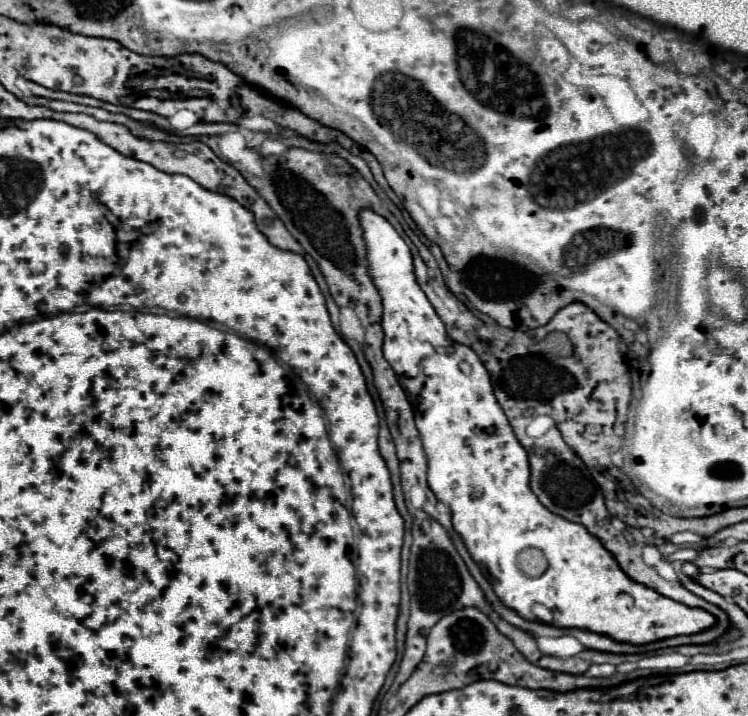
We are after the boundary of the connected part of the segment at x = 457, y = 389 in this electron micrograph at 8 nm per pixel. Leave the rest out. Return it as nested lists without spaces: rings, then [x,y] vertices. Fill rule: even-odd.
[[[371,208],[359,212],[359,222],[363,228],[363,240],[367,246],[367,264],[369,276],[375,288],[381,294],[383,316],[381,326],[385,332],[383,338],[383,356],[399,376],[405,386],[405,392],[411,402],[417,404],[423,416],[415,416],[417,430],[421,434],[423,450],[427,456],[429,472],[427,482],[433,490],[435,498],[449,506],[453,530],[463,538],[463,544],[471,558],[487,572],[487,580],[493,584],[493,592],[507,606],[513,608],[521,618],[533,620],[531,606],[533,602],[543,604],[555,616],[555,626],[561,628],[579,628],[595,634],[609,636],[617,642],[629,644],[649,644],[663,638],[673,638],[679,634],[697,634],[715,624],[715,616],[701,610],[691,608],[671,598],[661,596],[653,588],[647,588],[635,580],[631,580],[613,558],[613,554],[595,538],[583,524],[569,522],[553,512],[549,512],[539,498],[529,488],[529,456],[527,450],[513,436],[513,428],[509,426],[503,408],[495,400],[491,376],[479,356],[463,346],[449,340],[443,322],[427,300],[425,292],[419,288],[411,250],[405,240],[395,232],[395,228]],[[409,380],[421,382],[421,388],[411,386]],[[523,548],[539,548],[547,556],[549,568],[539,578],[529,578],[517,568],[517,554]]]

